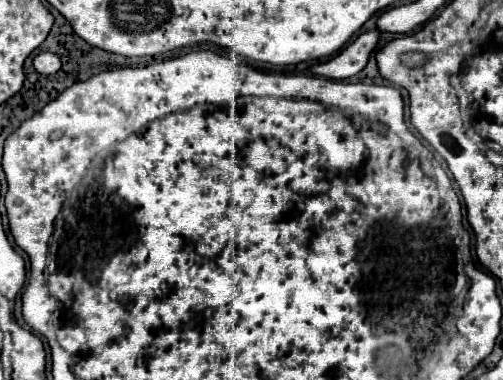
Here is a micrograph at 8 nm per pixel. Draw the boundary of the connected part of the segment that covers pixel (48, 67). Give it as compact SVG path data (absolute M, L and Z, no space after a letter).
M38 53L34 57L34 69L42 75L53 75L60 69L60 59L54 53Z

